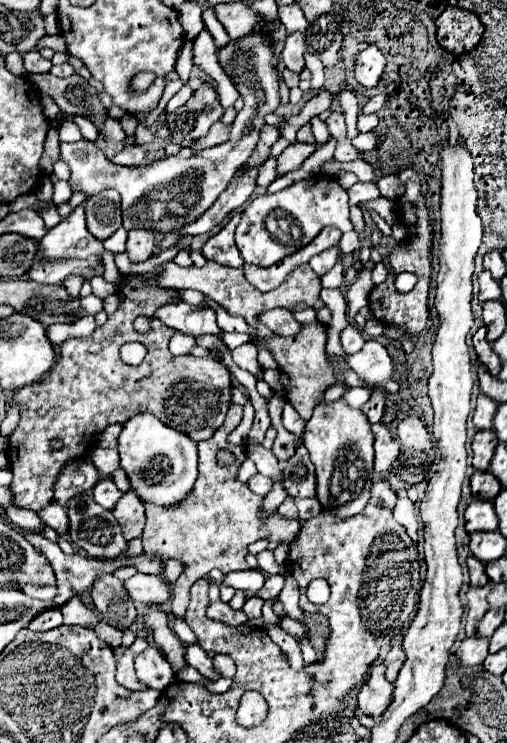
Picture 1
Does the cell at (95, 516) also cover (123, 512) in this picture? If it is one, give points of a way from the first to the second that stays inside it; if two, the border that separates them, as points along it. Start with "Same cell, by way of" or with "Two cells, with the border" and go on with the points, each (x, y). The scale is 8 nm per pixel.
Two cells, with the border (112, 510), (112, 513), (116, 521), (120, 524), (120, 528), (123, 532), (123, 537), (128, 542)

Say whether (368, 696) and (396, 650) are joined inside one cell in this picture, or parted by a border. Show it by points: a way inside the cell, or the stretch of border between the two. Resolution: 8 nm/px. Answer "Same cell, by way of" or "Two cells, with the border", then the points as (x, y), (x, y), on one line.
Two cells, with the border (381, 661), (383, 662), (384, 668), (386, 669), (385, 675), (387, 681), (394, 683)

